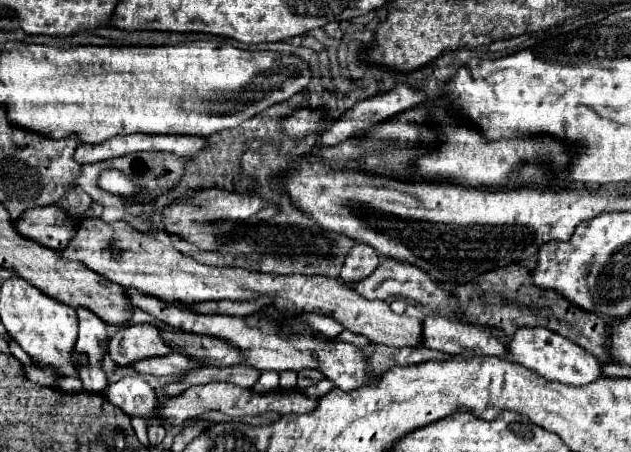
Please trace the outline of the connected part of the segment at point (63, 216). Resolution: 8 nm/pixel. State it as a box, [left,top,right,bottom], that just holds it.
[16,204,76,250]

